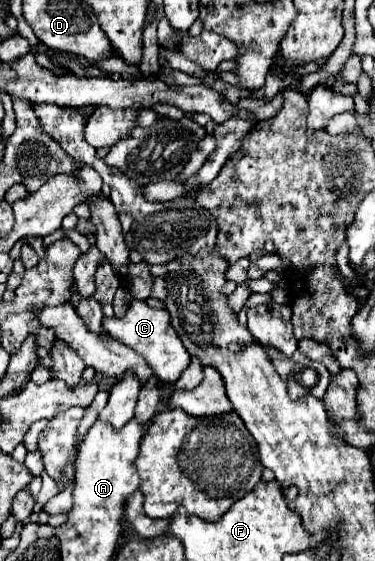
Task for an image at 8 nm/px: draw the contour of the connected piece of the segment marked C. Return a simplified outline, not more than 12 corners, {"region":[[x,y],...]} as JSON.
{"region":[[131,300],[105,318],[111,338],[173,384],[191,356],[167,310]]}

